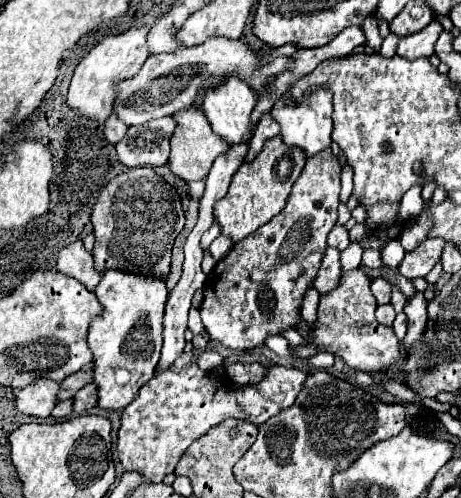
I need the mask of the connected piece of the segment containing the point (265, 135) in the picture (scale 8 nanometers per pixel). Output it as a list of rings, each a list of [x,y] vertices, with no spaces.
[[[264,114],[254,130],[254,136],[250,140],[250,146],[248,146],[248,152],[244,156],[244,162],[252,162],[256,158],[258,152],[262,152],[262,146],[266,144],[268,138],[274,138],[276,134],[280,132],[280,126],[274,122],[274,118],[270,114]]]

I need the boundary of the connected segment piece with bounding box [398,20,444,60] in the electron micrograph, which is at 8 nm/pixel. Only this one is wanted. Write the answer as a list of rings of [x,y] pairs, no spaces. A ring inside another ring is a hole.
[[[432,20],[424,30],[412,34],[412,36],[406,36],[406,38],[400,38],[400,44],[398,44],[398,54],[402,54],[404,58],[420,58],[420,56],[432,56],[434,54],[434,44],[438,40],[438,36],[442,34],[442,24],[438,20]]]

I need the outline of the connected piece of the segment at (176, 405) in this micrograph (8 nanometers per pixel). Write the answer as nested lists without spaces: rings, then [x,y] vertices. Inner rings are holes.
[[[182,354],[174,360],[174,366],[170,366],[164,372],[154,372],[152,380],[144,384],[138,392],[138,396],[122,410],[122,426],[118,430],[118,458],[124,466],[124,470],[138,470],[146,476],[148,482],[162,482],[162,478],[170,472],[174,472],[180,456],[188,450],[188,446],[204,436],[212,426],[220,424],[226,418],[242,418],[250,420],[254,424],[264,424],[268,418],[276,416],[284,408],[290,408],[294,404],[294,398],[298,398],[302,390],[302,382],[306,382],[308,372],[300,368],[286,368],[286,366],[272,366],[268,368],[268,376],[258,386],[236,386],[222,380],[212,380],[210,372],[204,372],[196,364],[196,356]]]

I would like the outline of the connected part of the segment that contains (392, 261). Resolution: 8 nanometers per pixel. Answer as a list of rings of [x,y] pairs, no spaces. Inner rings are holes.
[[[392,240],[388,244],[388,248],[384,248],[384,252],[382,252],[382,262],[388,264],[390,268],[398,268],[402,258],[404,258],[404,250],[402,250],[400,240]]]

